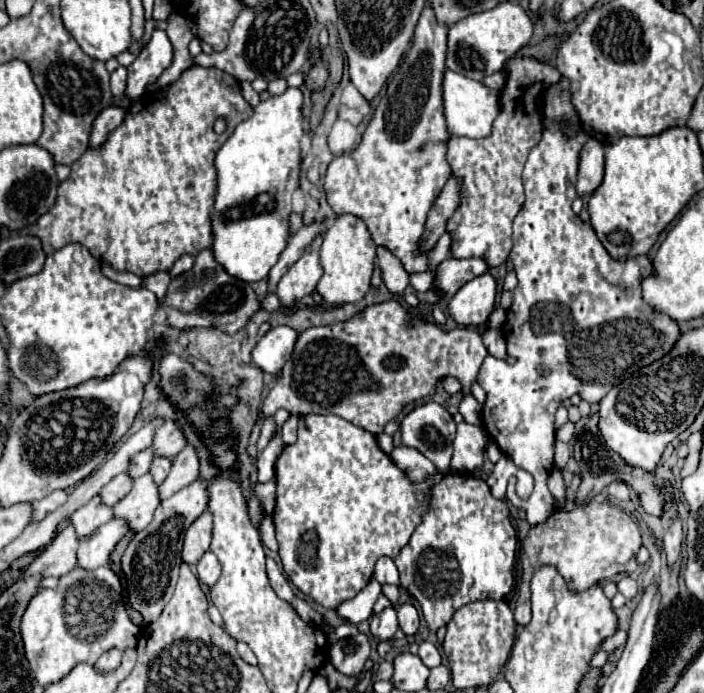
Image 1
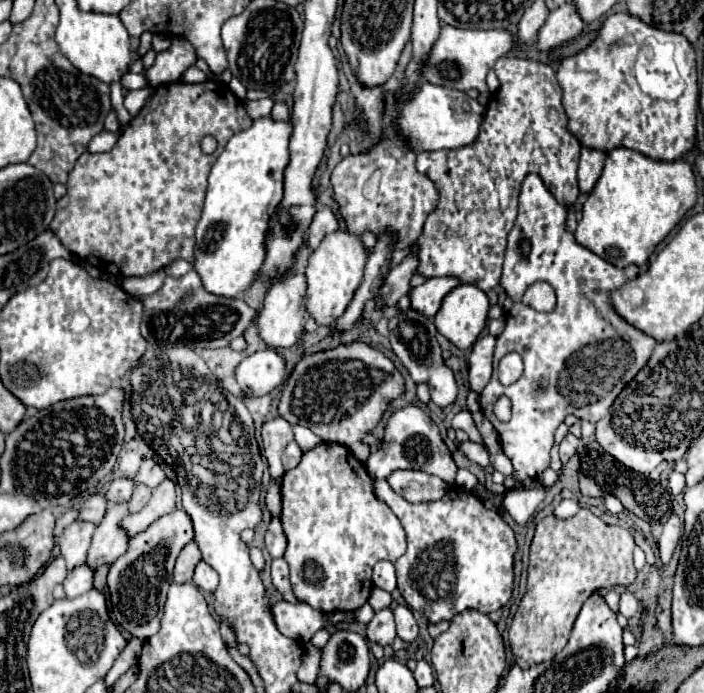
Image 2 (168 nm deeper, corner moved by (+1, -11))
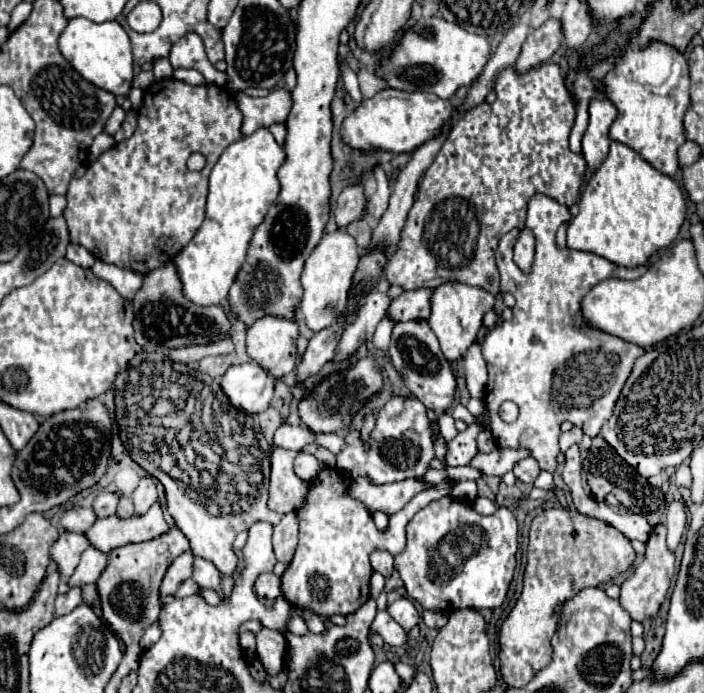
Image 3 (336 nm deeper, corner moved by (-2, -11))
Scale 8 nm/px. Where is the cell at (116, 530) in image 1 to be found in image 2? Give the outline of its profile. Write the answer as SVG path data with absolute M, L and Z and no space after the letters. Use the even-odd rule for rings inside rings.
M88 563L76 567L74 571L68 573L68 577L64 579L64 591L66 591L66 597L78 597L86 591L92 589L92 581L94 581L94 573L96 569L90 567Z

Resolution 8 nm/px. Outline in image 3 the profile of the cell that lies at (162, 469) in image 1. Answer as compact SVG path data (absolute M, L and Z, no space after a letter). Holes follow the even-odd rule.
M123 497L123 499L119 501L119 505L117 505L115 515L121 517L121 519L129 519L129 517L133 515L133 501L131 501L129 497Z

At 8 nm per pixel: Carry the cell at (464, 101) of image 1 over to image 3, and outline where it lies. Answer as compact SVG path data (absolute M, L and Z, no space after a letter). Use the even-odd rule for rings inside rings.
M381 89L377 95L363 99L361 105L343 119L341 141L355 151L371 153L375 149L391 153L411 153L425 141L439 135L443 123L455 115L455 107L433 93L407 93Z

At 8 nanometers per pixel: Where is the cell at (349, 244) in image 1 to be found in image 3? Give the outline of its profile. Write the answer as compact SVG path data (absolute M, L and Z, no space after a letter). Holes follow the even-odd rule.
M339 229L335 233L325 233L319 241L319 245L313 249L309 259L305 261L305 269L301 275L303 285L303 301L299 305L301 313L305 315L305 323L311 331L321 331L337 321L341 311L345 309L349 289L353 285L353 273L359 263L359 251L355 239Z

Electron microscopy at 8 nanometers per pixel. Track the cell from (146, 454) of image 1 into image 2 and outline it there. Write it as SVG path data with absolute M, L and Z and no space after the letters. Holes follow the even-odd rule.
M122 477L122 479L114 479L110 483L110 489L106 493L106 499L108 503L120 503L120 501L128 501L134 493L134 479L128 479L128 477Z

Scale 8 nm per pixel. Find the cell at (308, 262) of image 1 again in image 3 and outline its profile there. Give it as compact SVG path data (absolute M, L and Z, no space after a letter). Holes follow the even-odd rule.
M279 317L257 319L247 329L247 355L275 381L283 381L297 365L295 341L299 337L297 321Z

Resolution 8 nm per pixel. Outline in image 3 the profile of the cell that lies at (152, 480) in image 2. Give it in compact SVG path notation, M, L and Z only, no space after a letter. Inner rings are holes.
M145 475L139 483L139 487L133 493L133 505L135 505L135 515L143 515L153 503L157 501L157 489L155 489L155 481Z

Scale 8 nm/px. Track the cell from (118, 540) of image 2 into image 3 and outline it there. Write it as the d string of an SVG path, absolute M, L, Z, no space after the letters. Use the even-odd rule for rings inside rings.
M87 547L81 555L81 561L79 561L75 573L69 577L67 583L69 583L69 587L83 587L87 583L95 583L105 567L107 567L107 553L103 553L95 547Z

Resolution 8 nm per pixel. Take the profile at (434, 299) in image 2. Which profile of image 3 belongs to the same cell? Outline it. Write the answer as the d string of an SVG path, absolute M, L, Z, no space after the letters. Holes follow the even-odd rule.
M417 289L417 291L405 291L393 303L389 305L387 317L395 323L413 321L413 319L427 319L431 313L431 289Z

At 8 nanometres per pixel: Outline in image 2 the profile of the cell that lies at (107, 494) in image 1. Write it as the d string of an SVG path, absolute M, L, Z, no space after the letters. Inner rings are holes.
M96 493L92 497L86 499L86 503L80 507L80 521L92 521L92 523L100 523L102 517L106 515L106 495L104 493Z

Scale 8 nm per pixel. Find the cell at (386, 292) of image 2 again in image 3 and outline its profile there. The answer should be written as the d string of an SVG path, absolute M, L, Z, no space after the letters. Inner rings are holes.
M383 279L365 297L365 303L359 309L355 321L349 323L349 327L345 327L345 331L339 339L337 351L333 355L333 361L345 361L349 355L353 355L359 349L359 345L367 343L373 337L373 331L375 331L377 323L385 317L387 307L391 303L391 299L387 297L387 289L389 289L389 283Z

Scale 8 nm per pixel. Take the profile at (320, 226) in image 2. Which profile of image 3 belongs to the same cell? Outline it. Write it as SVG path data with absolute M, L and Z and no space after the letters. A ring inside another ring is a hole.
M351 185L345 187L337 199L337 209L335 209L335 221L339 227L347 227L353 221L359 221L367 215L365 211L365 191L363 185Z

